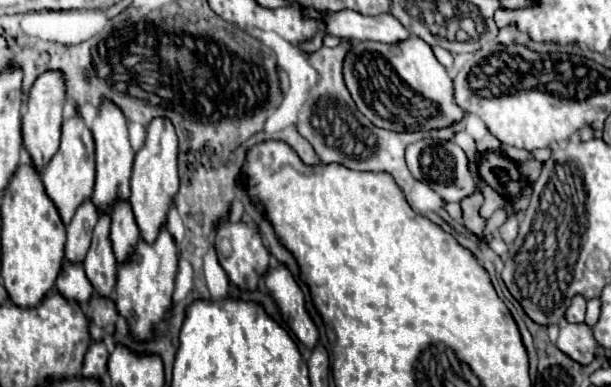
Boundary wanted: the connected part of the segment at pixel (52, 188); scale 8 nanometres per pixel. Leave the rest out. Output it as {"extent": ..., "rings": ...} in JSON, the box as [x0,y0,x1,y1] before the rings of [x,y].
{"extent":[41,114,95,224],"rings":[[[75,114],[69,120],[63,120],[61,146],[55,152],[55,156],[49,160],[49,164],[43,168],[41,176],[43,176],[45,190],[49,198],[55,202],[63,222],[69,224],[69,220],[73,218],[73,208],[77,208],[77,204],[81,204],[85,196],[93,194],[93,184],[95,184],[95,142],[81,114]]]}

